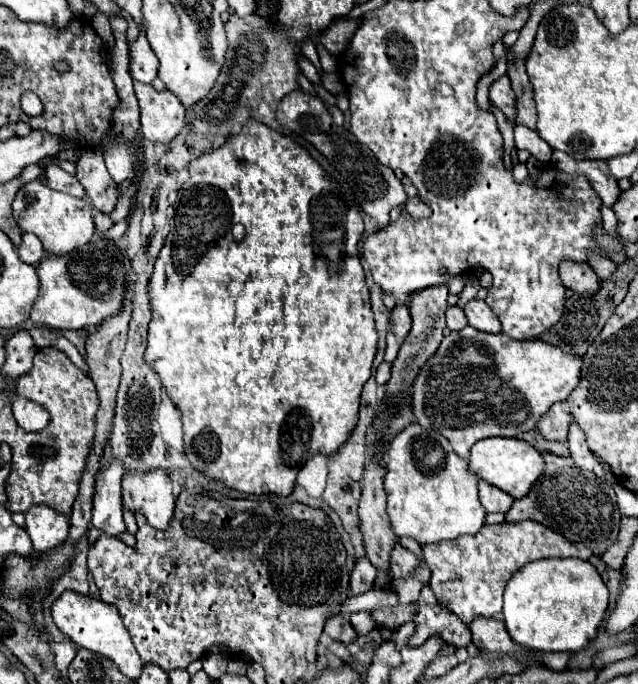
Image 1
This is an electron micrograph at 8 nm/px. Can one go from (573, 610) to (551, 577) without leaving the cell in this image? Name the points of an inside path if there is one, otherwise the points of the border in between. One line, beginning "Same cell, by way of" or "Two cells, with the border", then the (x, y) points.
Same cell, by way of (571, 590)

